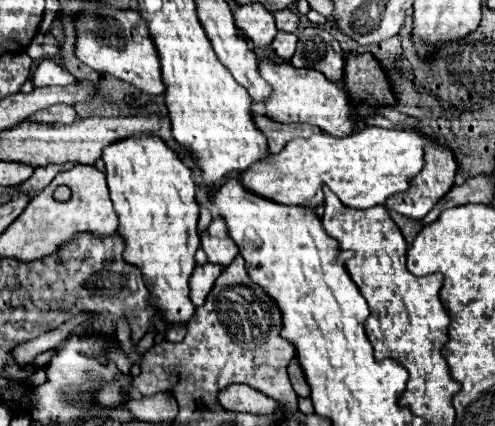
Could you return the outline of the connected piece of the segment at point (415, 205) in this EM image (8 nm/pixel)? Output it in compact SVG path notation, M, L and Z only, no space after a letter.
M427 144L423 172L419 172L419 176L415 176L415 180L411 180L407 192L389 196L387 202L385 202L385 208L395 210L399 214L405 214L405 216L409 216L413 220L421 220L439 202L439 198L443 198L451 190L455 172L457 172L457 162L453 158L451 148L447 144Z

